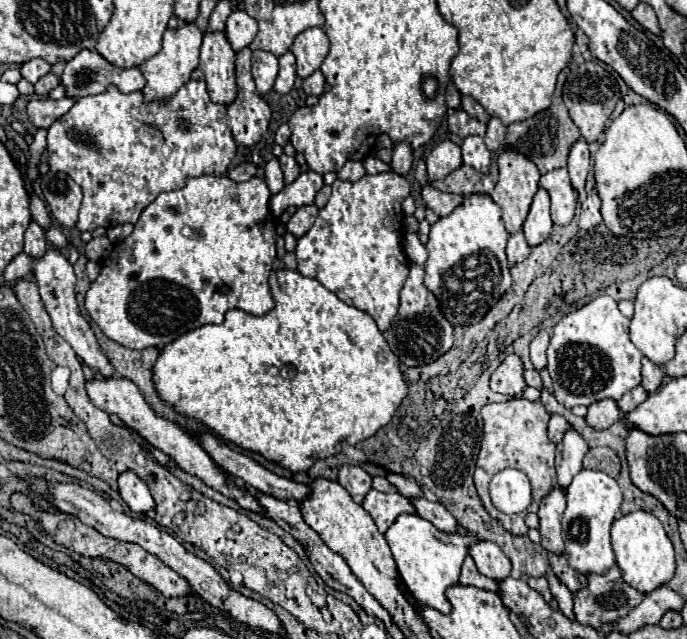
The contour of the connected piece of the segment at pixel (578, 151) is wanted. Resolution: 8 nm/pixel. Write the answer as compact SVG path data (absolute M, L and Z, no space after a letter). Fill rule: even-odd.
M580 138L572 148L568 156L568 172L570 172L570 182L576 192L580 192L586 184L586 176L590 172L590 152L588 152L588 142Z

